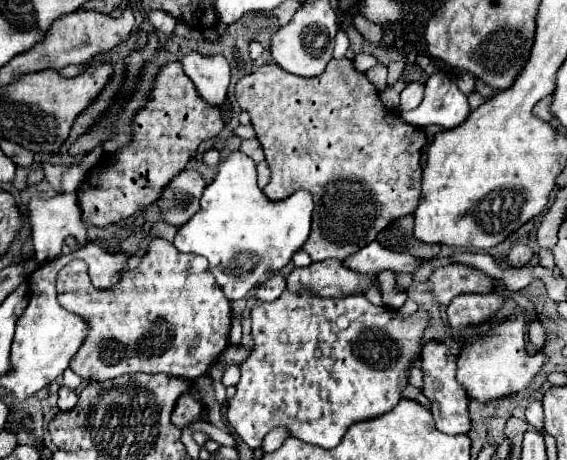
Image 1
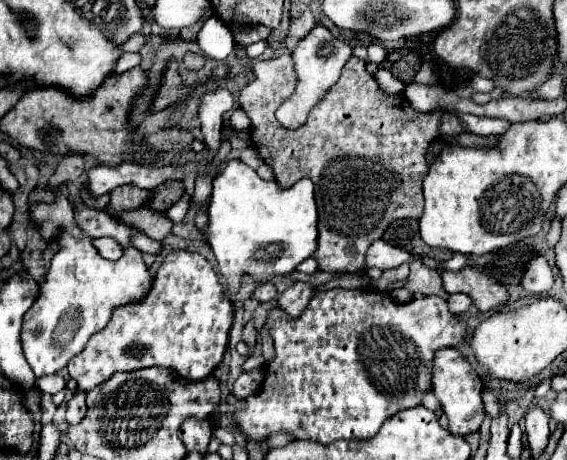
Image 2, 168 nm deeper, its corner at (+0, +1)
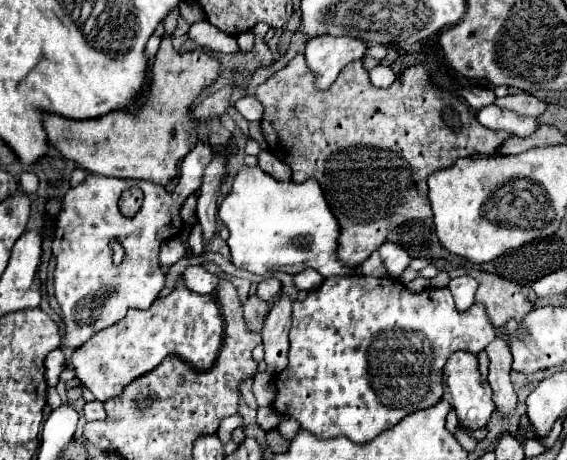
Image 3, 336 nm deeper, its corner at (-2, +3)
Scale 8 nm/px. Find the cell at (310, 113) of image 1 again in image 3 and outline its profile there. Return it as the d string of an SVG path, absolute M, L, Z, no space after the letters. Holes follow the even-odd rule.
M297 54L267 82L257 86L255 98L263 106L261 128L269 152L291 168L293 182L317 178L321 184L325 200L341 230L337 258L349 268L365 262L371 252L385 242L395 226L407 220L423 220L431 216L431 204L427 198L427 176L431 172L451 166L457 158L471 156L471 150L473 154L493 154L509 138L503 130L495 132L481 126L475 112L471 112L461 100L435 92L423 66L405 70L387 90L381 90L371 84L363 62L355 60L341 70L337 82L327 92L317 92L303 54Z

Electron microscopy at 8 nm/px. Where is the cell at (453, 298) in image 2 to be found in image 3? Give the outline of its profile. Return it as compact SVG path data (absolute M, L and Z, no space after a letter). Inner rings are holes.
M459 276L459 278L453 278L449 282L449 290L451 290L453 298L455 298L457 310L463 312L475 302L473 296L475 296L475 290L477 290L477 282L471 276Z

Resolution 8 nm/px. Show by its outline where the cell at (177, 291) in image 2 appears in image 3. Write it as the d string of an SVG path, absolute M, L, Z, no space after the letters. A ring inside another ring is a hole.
M183 276L177 278L175 288L171 290L169 296L157 298L151 308L147 310L129 310L123 320L117 324L97 332L91 340L87 340L81 348L77 348L71 354L71 366L75 368L77 378L93 392L93 396L101 402L107 398L119 396L119 392L135 380L139 374L151 372L161 364L163 358L167 356L177 356L185 362L189 362L197 370L209 370L215 364L215 358L223 346L223 334L225 334L225 322L221 316L221 308L217 304L217 298L213 294L197 294L185 286Z

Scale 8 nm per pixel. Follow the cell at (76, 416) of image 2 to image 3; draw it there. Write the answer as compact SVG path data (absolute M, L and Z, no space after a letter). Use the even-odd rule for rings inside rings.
M99 400L85 402L85 406L83 406L83 416L85 416L87 420L103 420L103 418L105 418L103 404L101 404Z

